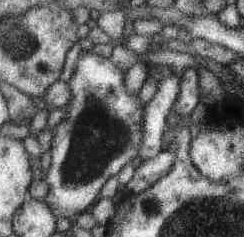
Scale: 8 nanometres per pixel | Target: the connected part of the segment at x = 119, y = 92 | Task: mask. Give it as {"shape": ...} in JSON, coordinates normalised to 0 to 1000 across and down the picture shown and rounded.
{"shape":[[[340,215],[311,262],[283,338],[295,392],[279,443],[275,494],[234,523],[209,591],[209,696],[201,730],[180,747],[205,772],[205,819],[189,835],[234,920],[311,928],[369,861],[393,852],[426,772],[484,734],[520,684],[557,667],[582,582],[582,502],[590,456],[574,451],[574,409],[533,405],[508,367],[512,304],[492,295],[447,245],[398,232],[385,215]]]}

